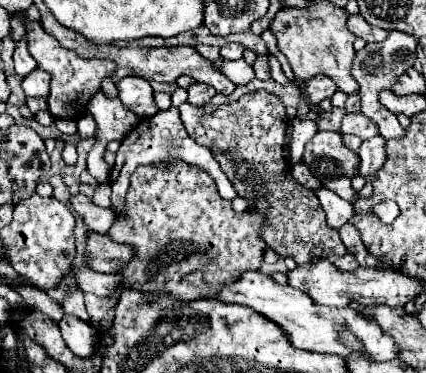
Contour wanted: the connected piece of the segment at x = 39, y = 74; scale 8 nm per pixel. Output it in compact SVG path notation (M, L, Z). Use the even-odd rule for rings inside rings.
M35 69L23 79L23 91L27 97L47 97L49 83L51 83L51 75L43 69Z

